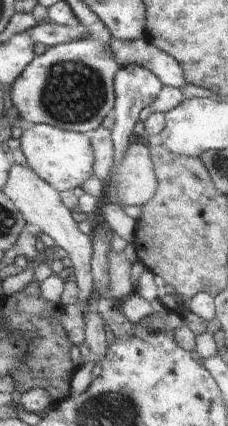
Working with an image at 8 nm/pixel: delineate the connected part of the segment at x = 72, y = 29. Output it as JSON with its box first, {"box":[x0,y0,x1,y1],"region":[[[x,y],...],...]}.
{"box":[27,20,90,46],"region":[[[50,20],[39,23],[27,31],[36,43],[44,43],[47,46],[70,43],[70,41],[76,41],[76,39],[90,35],[88,27],[84,27],[81,23],[76,26],[65,26]]]}

